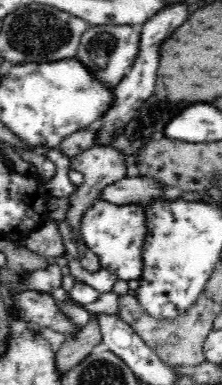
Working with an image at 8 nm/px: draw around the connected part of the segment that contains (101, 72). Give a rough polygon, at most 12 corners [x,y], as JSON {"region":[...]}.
{"region":[[92,25],[76,59],[114,89],[134,64],[131,25]]}

